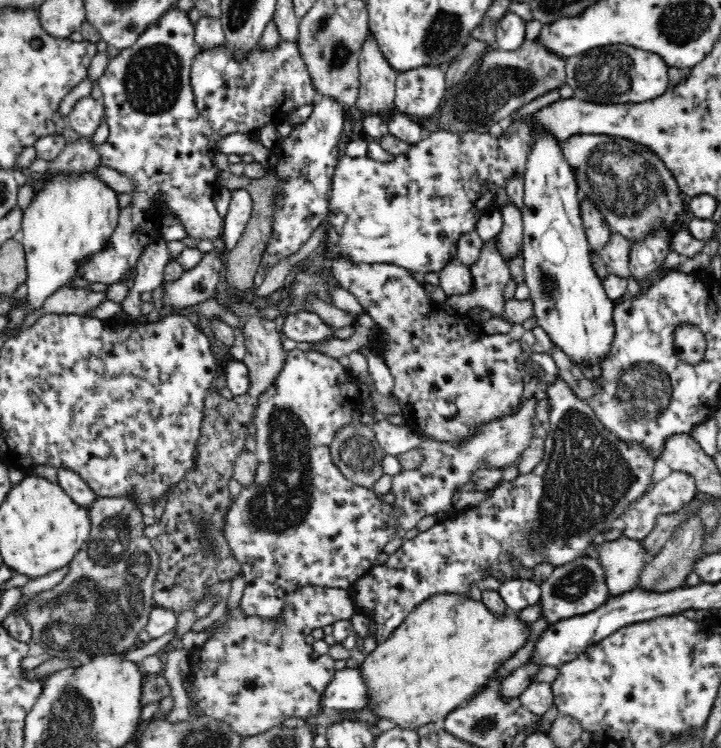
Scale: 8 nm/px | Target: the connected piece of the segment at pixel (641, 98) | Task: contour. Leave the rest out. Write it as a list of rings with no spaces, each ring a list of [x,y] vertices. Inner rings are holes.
[[[625,44],[604,45],[589,50],[586,53],[580,53],[576,56],[565,59],[565,84],[568,84],[573,90],[573,97],[584,101],[603,102],[607,100],[610,103],[644,102],[651,98],[660,96],[671,85],[668,83],[666,71],[668,66],[660,56],[652,52],[646,52],[638,48],[632,48]],[[610,88],[610,94],[604,90]]]

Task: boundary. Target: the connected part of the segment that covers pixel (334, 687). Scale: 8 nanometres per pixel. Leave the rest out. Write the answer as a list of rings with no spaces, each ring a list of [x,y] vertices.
[[[345,667],[336,670],[322,705],[331,712],[338,710],[371,710],[369,687],[362,675],[361,668]]]

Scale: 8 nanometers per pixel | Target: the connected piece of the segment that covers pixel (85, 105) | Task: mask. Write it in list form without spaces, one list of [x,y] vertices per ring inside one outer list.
[[[89,96],[76,101],[66,121],[79,135],[92,137],[103,116],[105,116],[105,106],[98,104]]]

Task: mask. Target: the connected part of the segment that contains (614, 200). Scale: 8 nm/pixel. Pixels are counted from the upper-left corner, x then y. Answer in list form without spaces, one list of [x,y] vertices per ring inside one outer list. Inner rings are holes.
[[[574,133],[564,139],[561,145],[568,165],[574,171],[580,197],[588,198],[600,210],[611,233],[618,233],[634,243],[644,238],[644,234],[652,232],[654,228],[662,228],[662,225],[666,225],[671,229],[673,222],[684,210],[687,198],[680,193],[676,181],[672,179],[672,175],[662,161],[641,144],[616,136]]]

